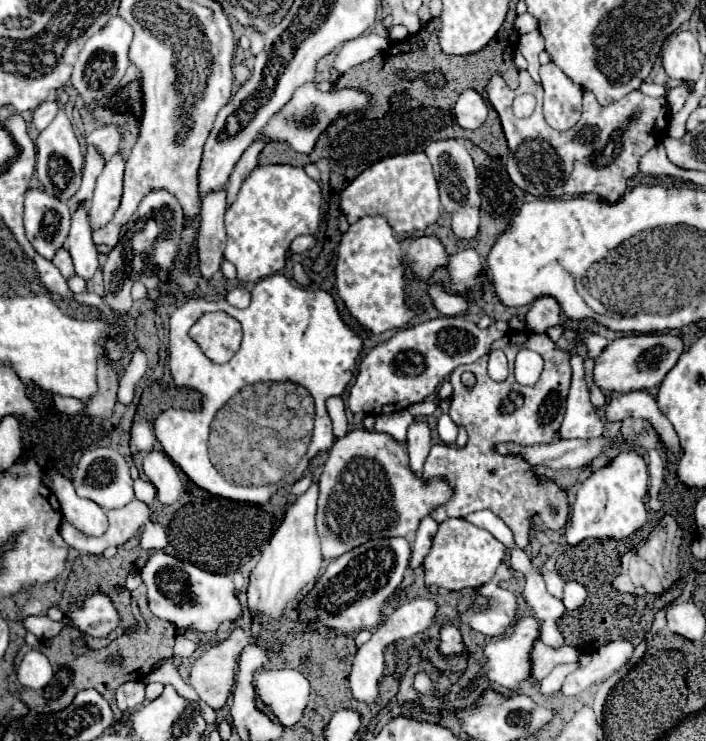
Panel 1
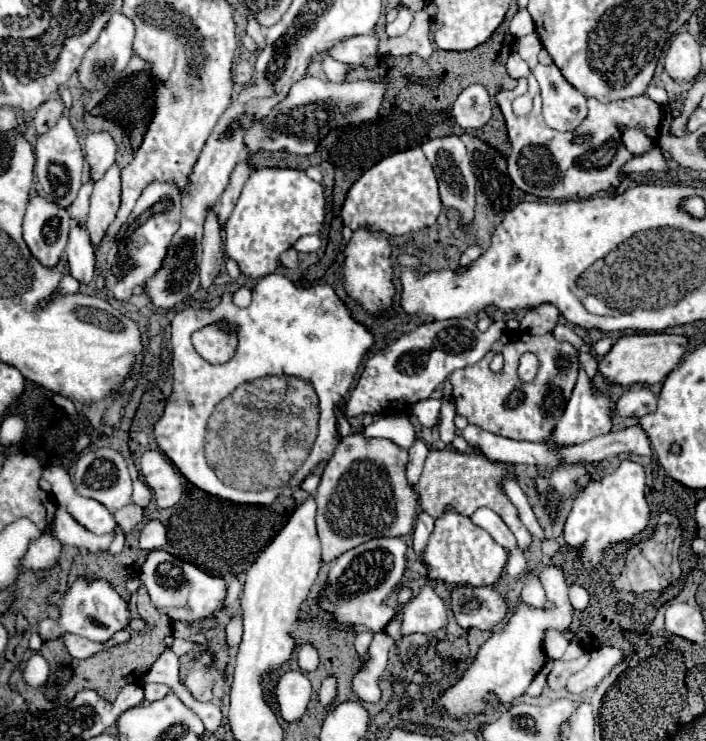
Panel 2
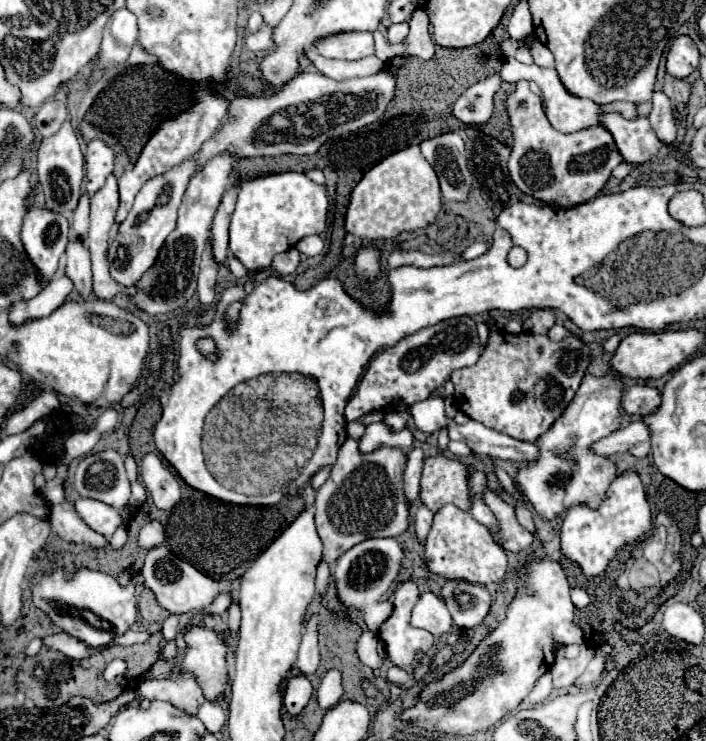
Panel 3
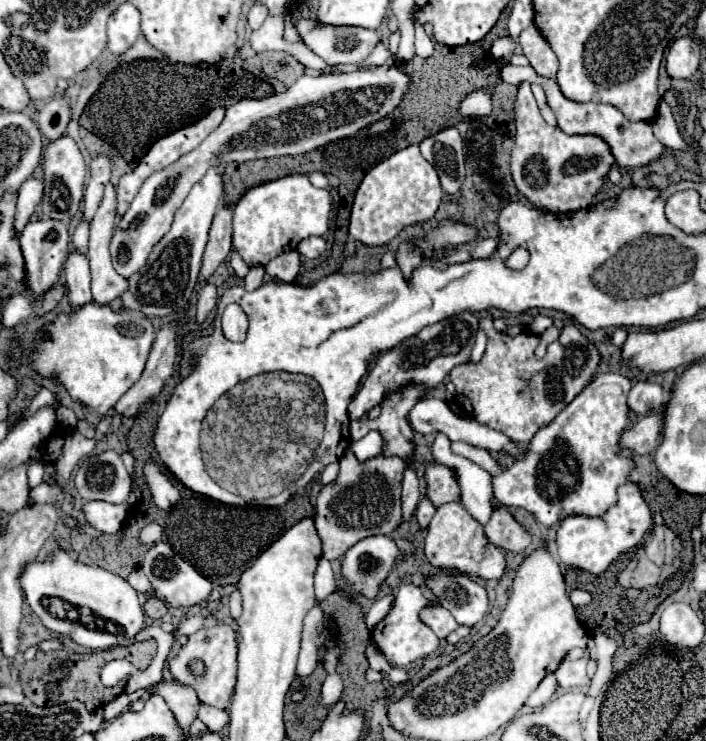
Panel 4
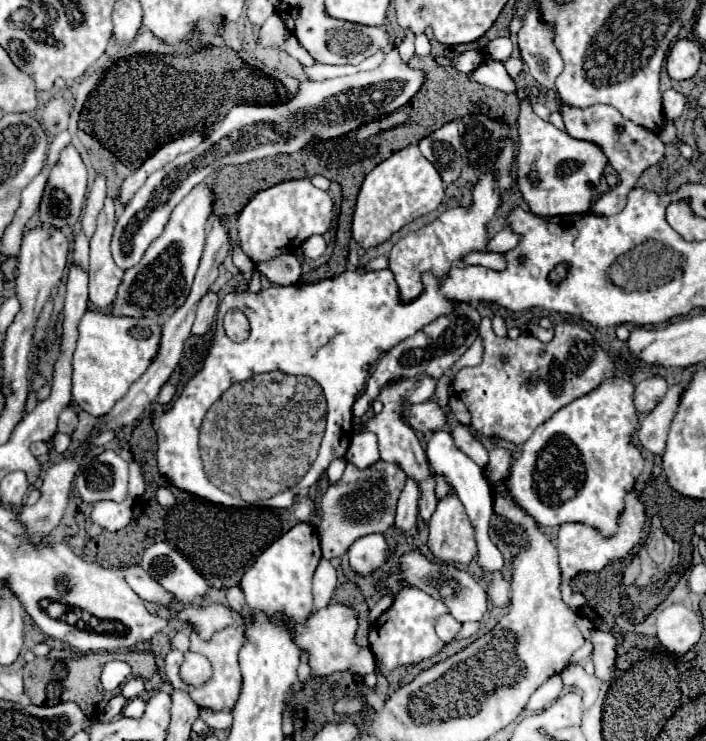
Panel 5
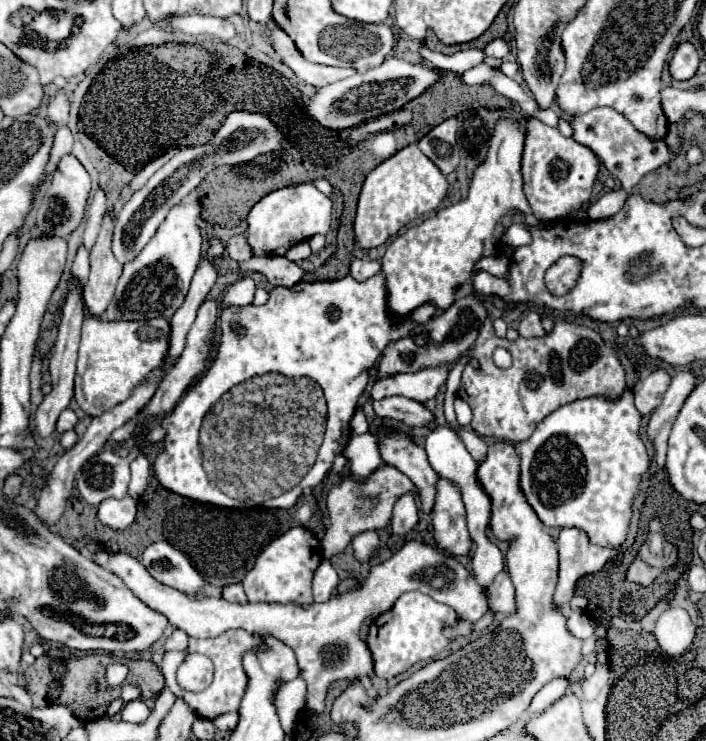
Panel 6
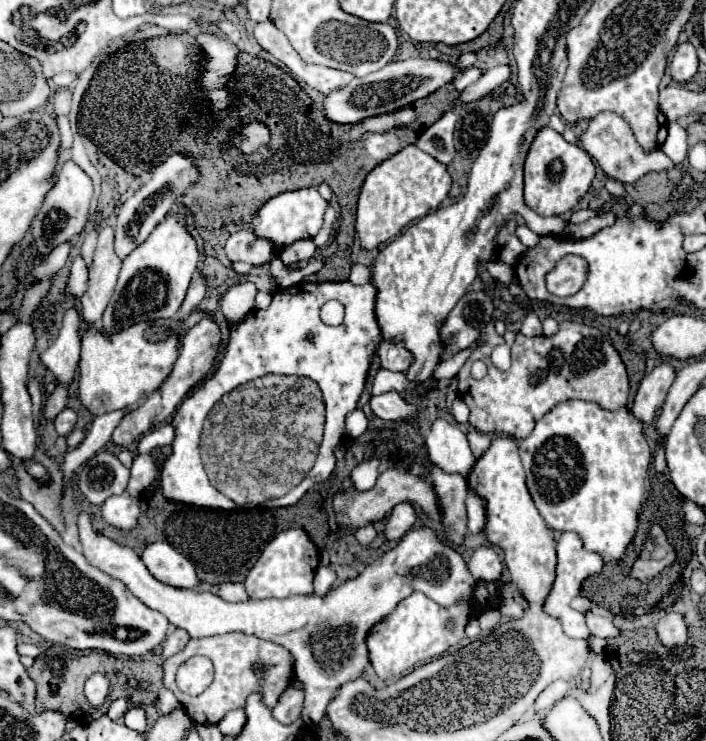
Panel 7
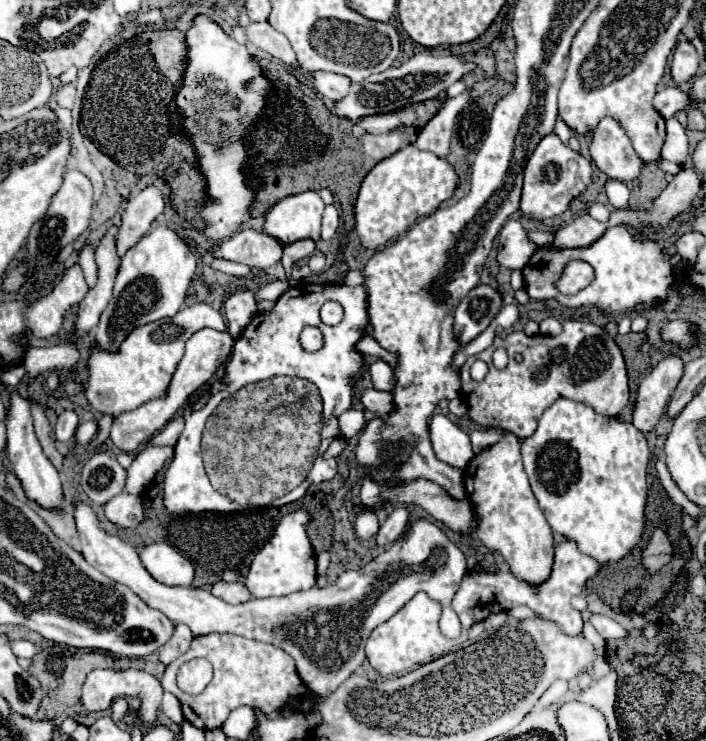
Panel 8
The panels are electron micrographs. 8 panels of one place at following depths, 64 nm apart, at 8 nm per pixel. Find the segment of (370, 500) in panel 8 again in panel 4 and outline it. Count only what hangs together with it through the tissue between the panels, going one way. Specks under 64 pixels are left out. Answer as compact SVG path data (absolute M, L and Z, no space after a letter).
M368 432L364 438L354 440L352 446L350 446L350 450L354 452L354 456L356 456L360 462L366 462L366 460L370 460L370 458L380 456L382 446L384 446L384 440L380 440L380 434L378 434L378 432Z

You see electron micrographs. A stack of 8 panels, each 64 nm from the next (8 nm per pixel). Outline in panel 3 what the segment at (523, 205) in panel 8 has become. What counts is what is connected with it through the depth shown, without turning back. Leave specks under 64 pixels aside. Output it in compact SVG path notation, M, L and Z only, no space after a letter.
M526 80L518 82L516 92L506 100L506 108L512 124L512 154L508 170L514 184L528 196L556 204L558 208L574 208L592 200L608 182L610 172L622 162L622 156L604 128L586 128L574 134L562 134L552 128L544 112L540 110L540 98L530 92Z

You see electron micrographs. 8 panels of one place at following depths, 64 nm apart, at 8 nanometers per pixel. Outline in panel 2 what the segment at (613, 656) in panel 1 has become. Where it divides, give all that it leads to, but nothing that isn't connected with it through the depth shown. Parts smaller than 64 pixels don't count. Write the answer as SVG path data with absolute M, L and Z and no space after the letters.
M604 646L600 650L594 650L592 656L590 656L588 666L568 680L568 690L572 694L580 694L588 688L594 688L620 662L622 662L622 652L618 648Z

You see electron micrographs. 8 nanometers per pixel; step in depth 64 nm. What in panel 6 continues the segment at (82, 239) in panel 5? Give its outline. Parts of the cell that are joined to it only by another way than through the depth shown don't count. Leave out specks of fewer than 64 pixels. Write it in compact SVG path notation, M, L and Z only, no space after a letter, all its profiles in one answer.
M78 248L78 254L72 262L72 276L78 280L78 286L84 286L88 280L88 250L86 248Z

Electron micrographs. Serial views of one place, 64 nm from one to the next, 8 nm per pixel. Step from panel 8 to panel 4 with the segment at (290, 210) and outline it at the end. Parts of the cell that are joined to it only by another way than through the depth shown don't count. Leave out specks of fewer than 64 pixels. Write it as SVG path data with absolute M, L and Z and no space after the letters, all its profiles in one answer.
M286 176L250 188L234 208L232 246L250 266L264 266L282 252L292 252L310 236L324 236L328 230L332 198L328 190L310 184L308 176Z

